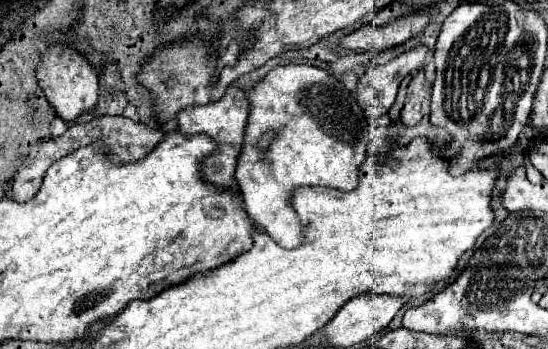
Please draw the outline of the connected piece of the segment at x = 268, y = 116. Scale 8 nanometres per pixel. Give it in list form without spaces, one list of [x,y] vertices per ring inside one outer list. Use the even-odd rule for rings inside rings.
[[[286,64],[272,68],[264,80],[260,80],[248,94],[250,118],[246,124],[242,154],[238,156],[238,166],[234,178],[240,184],[244,198],[244,208],[248,216],[264,228],[280,246],[296,248],[302,242],[302,224],[290,206],[290,196],[298,186],[330,186],[336,190],[350,190],[358,184],[358,166],[366,158],[366,148],[370,142],[370,120],[364,118],[362,108],[342,82],[332,78],[326,70],[318,70],[308,64]],[[268,132],[276,132],[274,140],[262,154],[258,140]]]

